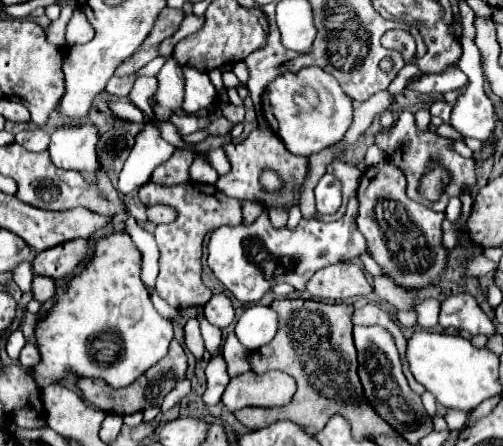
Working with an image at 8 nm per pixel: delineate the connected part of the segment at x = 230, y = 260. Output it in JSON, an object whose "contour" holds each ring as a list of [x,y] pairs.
{"contour":[[[352,196],[346,214],[330,224],[318,220],[300,220],[296,230],[276,230],[272,228],[268,216],[262,214],[250,226],[220,226],[218,230],[214,230],[208,242],[208,266],[238,302],[256,304],[276,284],[276,266],[290,270],[294,276],[302,278],[304,284],[316,270],[328,264],[358,258],[362,252],[366,252],[366,240],[356,230],[356,214],[358,200],[356,196]]]}

